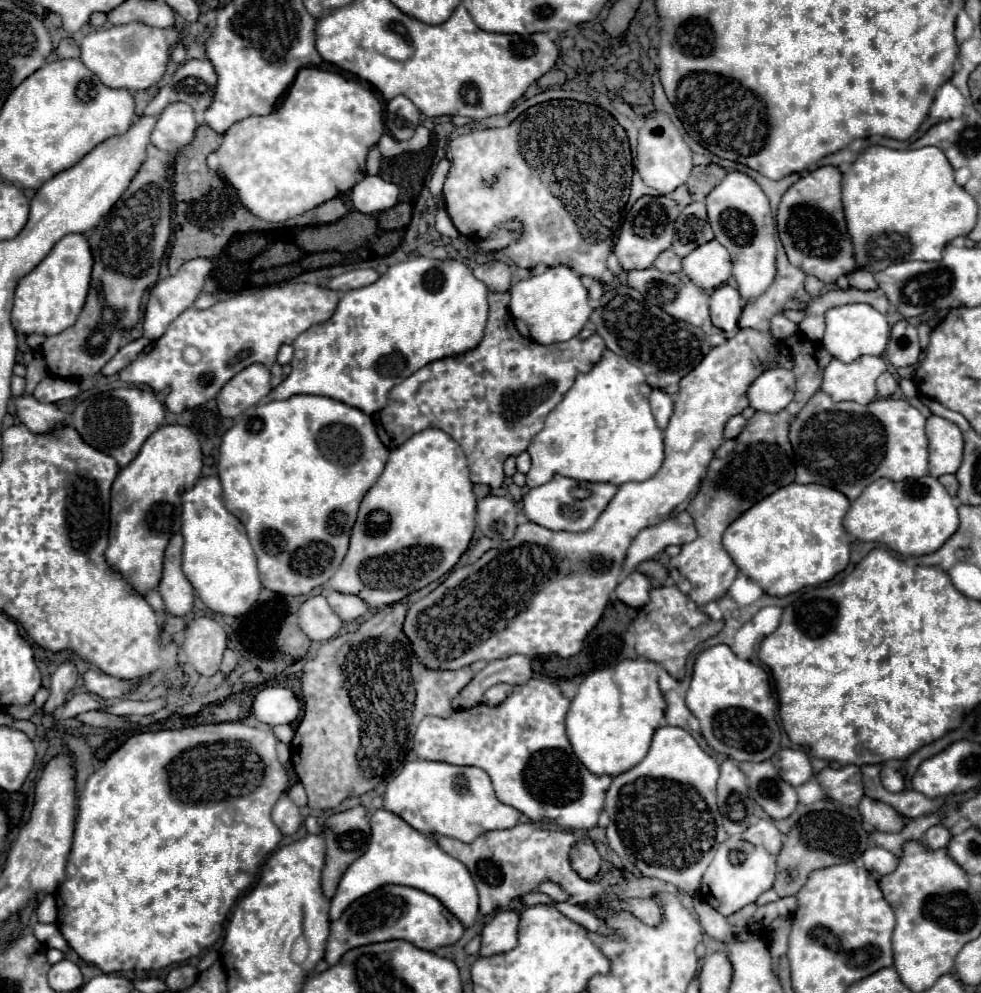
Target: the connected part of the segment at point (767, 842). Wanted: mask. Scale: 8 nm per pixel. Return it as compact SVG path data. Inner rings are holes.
M759 819L755 825L751 825L741 835L741 839L749 841L753 845L761 845L773 855L777 855L781 851L781 845L783 845L783 833L775 827L773 819Z

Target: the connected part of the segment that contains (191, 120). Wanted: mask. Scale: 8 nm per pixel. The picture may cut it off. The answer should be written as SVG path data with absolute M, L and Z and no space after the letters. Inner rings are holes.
M171 103L161 111L157 125L151 133L151 143L163 151L179 153L179 149L193 141L195 131L195 111L187 103Z

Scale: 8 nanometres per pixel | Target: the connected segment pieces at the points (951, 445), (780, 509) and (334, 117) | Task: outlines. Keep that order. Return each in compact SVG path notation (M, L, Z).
M931 415L927 419L927 439L929 439L929 473L941 477L945 473L955 473L961 465L963 437L955 423Z
M791 483L783 489L777 489L771 497L755 503L737 521L733 521L723 535L723 547L727 549L739 571L753 579L767 595L785 597L803 587L827 583L849 563L849 535L843 529L843 517L849 505L849 499L831 487L815 483Z
M305 67L273 113L231 125L207 165L223 175L249 213L279 223L335 199L367 175L367 153L383 135L381 111L377 97L359 83Z

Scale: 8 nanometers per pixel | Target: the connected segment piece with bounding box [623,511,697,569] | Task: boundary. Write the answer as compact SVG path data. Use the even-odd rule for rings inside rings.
M681 511L653 527L645 527L631 543L625 559L625 569L635 569L641 561L651 559L667 545L683 545L697 537L693 519L687 511Z

